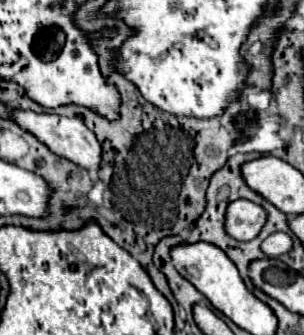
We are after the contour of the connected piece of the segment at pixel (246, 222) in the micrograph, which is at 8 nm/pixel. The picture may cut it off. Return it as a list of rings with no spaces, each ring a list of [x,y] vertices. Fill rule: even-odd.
[[[234,200],[226,206],[224,230],[234,240],[252,240],[258,236],[266,220],[266,212],[250,200]]]

